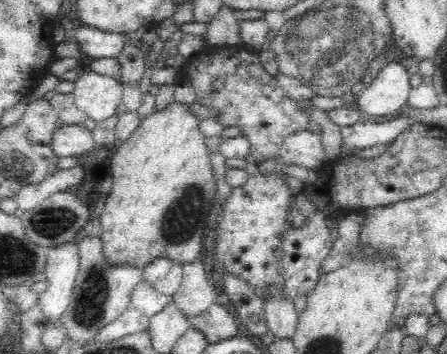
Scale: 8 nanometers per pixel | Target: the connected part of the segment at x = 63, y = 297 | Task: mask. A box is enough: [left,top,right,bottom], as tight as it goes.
[37,242,79,324]

